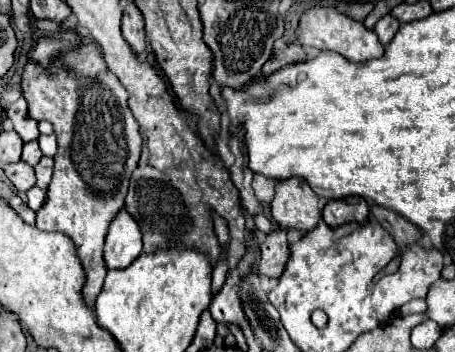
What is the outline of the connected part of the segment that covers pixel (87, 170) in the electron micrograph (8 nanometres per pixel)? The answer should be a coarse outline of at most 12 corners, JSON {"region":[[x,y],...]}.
{"region":[[97,42],[27,60],[31,116],[57,136],[37,226],[73,240],[93,304],[103,242],[141,156]]}

